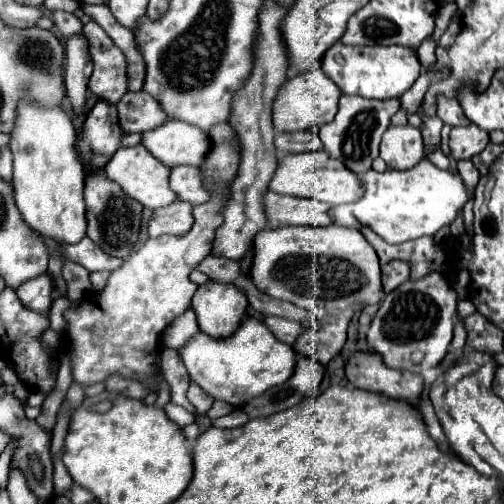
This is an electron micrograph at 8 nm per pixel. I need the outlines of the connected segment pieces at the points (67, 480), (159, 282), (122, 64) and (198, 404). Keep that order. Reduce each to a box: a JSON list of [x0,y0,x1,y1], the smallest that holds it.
[[54,451,72,495],[64,197,224,391],[83,24,128,105],[188,383,214,415]]

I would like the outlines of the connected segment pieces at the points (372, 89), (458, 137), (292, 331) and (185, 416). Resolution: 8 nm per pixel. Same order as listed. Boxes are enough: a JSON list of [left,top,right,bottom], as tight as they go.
[[322,43,420,99],[450,123,490,159],[264,317,302,345],[164,403,194,427]]

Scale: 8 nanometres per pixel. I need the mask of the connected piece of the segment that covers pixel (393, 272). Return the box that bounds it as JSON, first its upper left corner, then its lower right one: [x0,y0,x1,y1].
[382,261,408,295]

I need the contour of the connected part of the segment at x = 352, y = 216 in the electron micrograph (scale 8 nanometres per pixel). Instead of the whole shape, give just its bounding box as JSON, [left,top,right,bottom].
[328,159,468,243]

